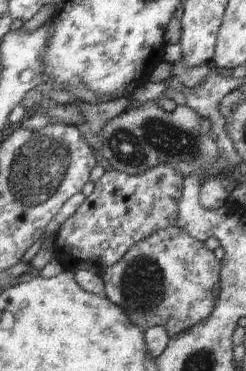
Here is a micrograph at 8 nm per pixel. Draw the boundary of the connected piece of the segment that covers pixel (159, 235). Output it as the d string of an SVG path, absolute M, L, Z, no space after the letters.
M168 226L153 231L151 239L141 239L128 250L118 263L108 266L101 278L108 300L120 306L128 319L132 320L143 332L154 326L162 326L170 338L181 331L204 321L216 305L217 297L212 295L212 287L219 282L221 261L208 250L202 238L188 235L178 226Z

